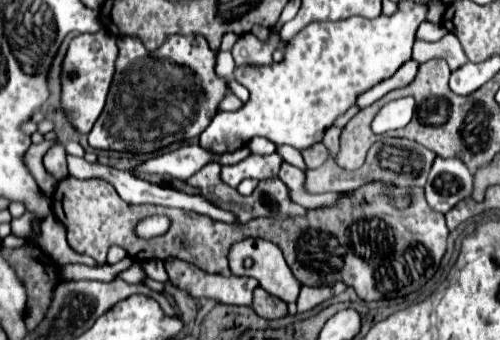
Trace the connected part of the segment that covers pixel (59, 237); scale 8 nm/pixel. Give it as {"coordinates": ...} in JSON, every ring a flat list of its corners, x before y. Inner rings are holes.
{"coordinates":[[43,219,41,223,41,237,39,237,39,245,41,249,53,259,57,265,67,264,84,264,96,267,97,263,93,258,75,253,66,237,66,229,61,225,61,221,57,219]]}

